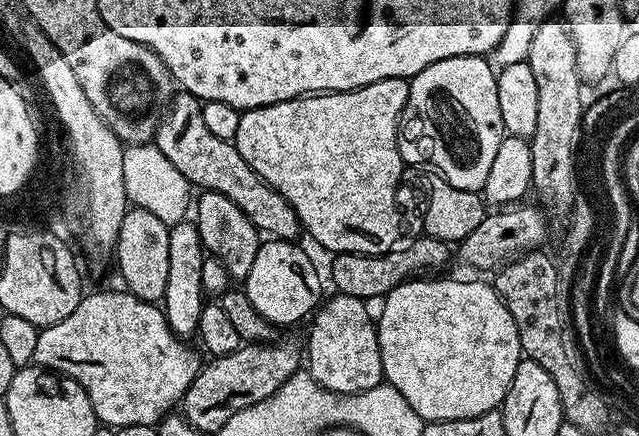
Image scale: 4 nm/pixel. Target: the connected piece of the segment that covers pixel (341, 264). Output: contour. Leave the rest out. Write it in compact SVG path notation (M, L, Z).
M418 235L410 245L388 249L385 253L338 253L332 258L333 266L329 277L333 280L334 290L348 297L369 296L384 297L396 285L404 281L425 275L428 269L441 269L449 261L450 242L434 237Z

